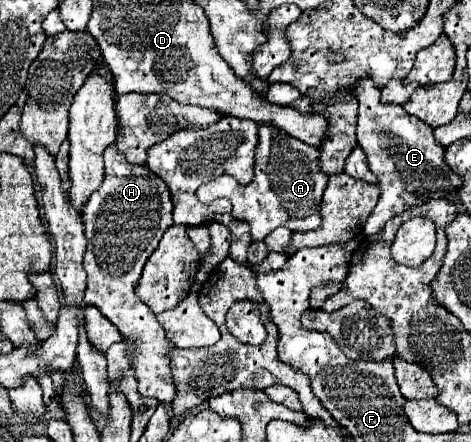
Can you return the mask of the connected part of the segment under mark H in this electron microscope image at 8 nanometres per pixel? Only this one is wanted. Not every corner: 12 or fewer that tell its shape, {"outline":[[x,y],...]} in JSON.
{"outline":[[104,151],[82,209],[86,305],[132,339],[138,393],[170,405],[174,345],[134,293],[174,225],[166,183]]}

